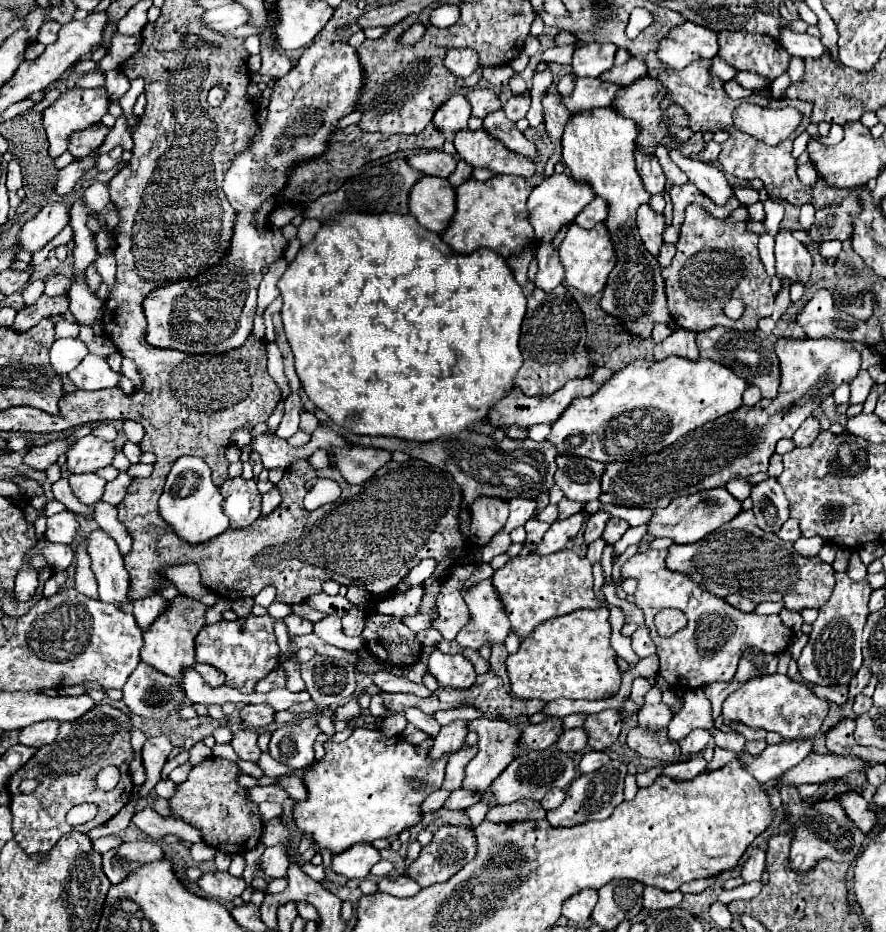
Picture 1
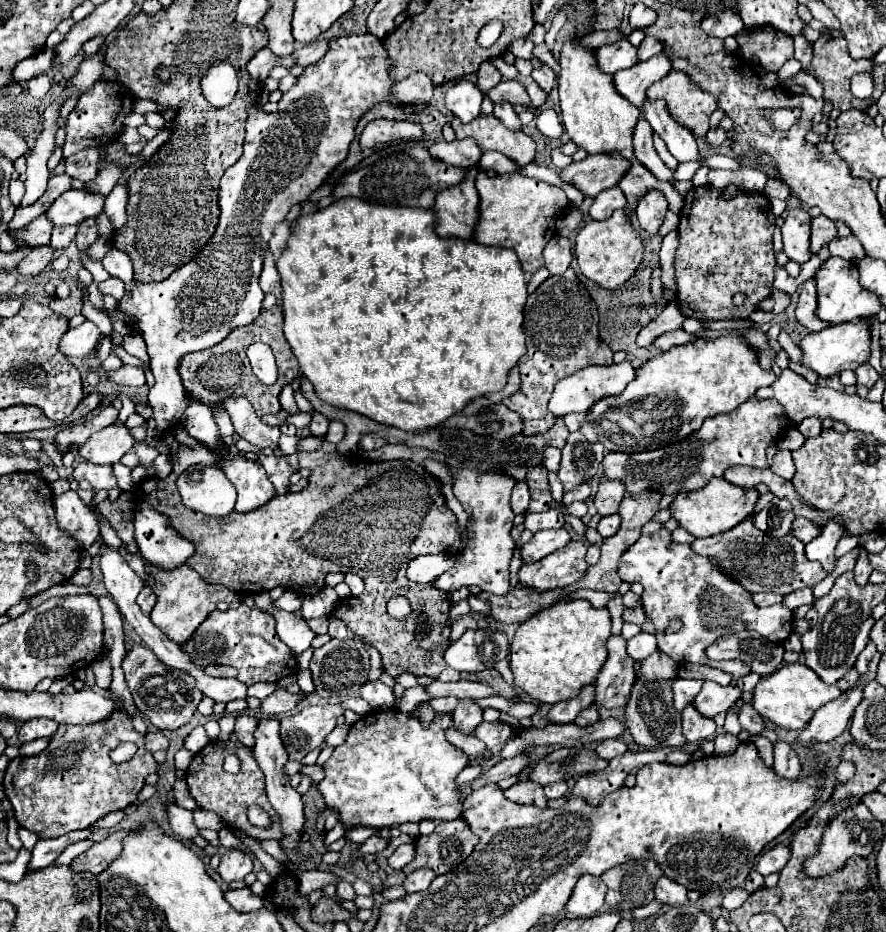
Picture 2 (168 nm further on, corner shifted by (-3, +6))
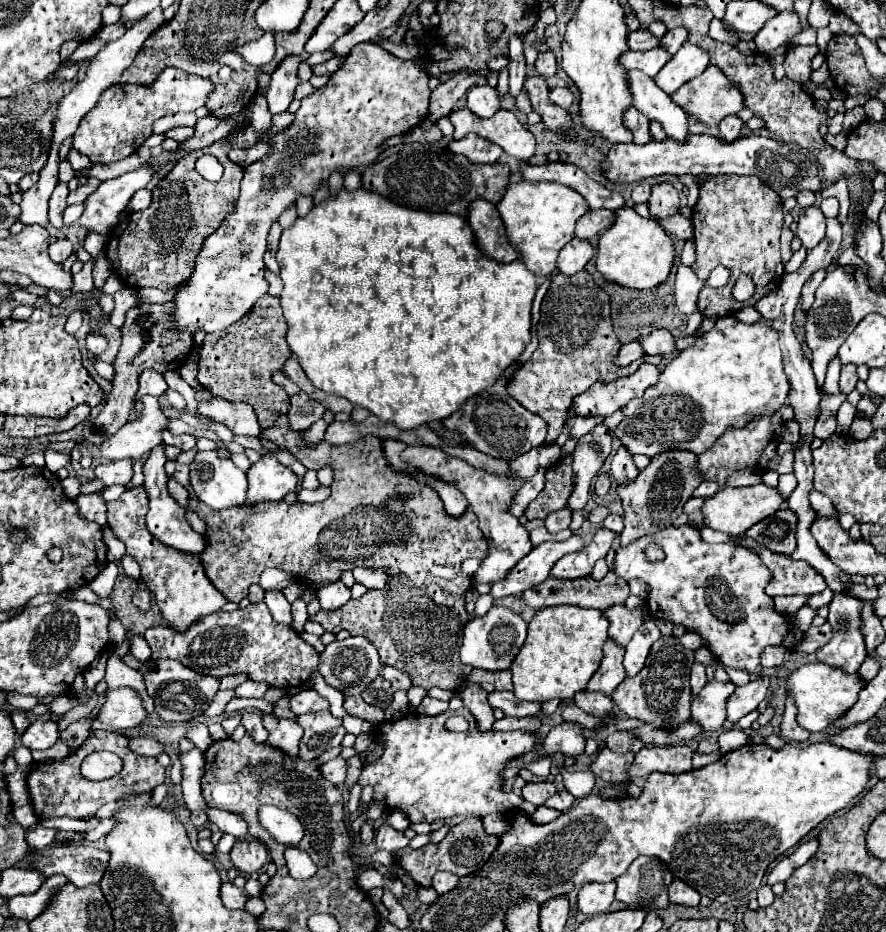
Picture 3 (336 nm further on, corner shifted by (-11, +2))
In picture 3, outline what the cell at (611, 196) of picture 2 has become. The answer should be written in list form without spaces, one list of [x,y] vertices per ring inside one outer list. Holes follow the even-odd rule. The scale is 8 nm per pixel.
[[[639,183],[639,185],[635,185],[635,189],[631,193],[631,199],[633,199],[633,203],[647,203],[649,193],[651,193],[651,187],[645,185],[645,183]]]

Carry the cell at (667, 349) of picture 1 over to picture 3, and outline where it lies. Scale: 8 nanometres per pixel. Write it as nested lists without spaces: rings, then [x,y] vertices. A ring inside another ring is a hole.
[[[667,329],[653,331],[641,343],[643,343],[643,349],[645,349],[647,355],[661,355],[661,357],[673,357],[673,355],[677,355],[675,337]]]

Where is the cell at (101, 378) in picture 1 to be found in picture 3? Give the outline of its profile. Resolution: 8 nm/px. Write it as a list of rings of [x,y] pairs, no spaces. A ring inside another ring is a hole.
[[[147,369],[145,373],[139,375],[139,397],[145,397],[145,395],[159,397],[165,391],[167,391],[167,383],[165,383],[161,373]]]

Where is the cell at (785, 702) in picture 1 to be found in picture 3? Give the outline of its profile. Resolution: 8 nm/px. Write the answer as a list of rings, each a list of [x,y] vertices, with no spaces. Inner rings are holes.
[[[805,663],[791,671],[785,681],[785,693],[795,701],[797,707],[797,723],[807,731],[827,729],[831,721],[841,717],[857,701],[861,687],[863,683],[859,675],[847,675],[845,671],[823,663]]]

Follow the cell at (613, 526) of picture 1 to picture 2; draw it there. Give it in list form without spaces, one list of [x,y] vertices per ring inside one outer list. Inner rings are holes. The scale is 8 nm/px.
[[[607,515],[607,517],[601,517],[599,525],[597,525],[597,531],[601,533],[601,537],[611,537],[613,533],[617,533],[619,529],[619,515]]]

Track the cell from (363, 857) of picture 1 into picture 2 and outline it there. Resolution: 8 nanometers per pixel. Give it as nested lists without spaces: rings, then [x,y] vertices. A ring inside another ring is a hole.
[[[373,835],[373,837],[369,837],[369,839],[359,847],[359,853],[361,853],[361,855],[365,855],[365,853],[379,853],[379,851],[387,849],[387,845],[389,845],[389,839],[385,839],[383,835]]]

